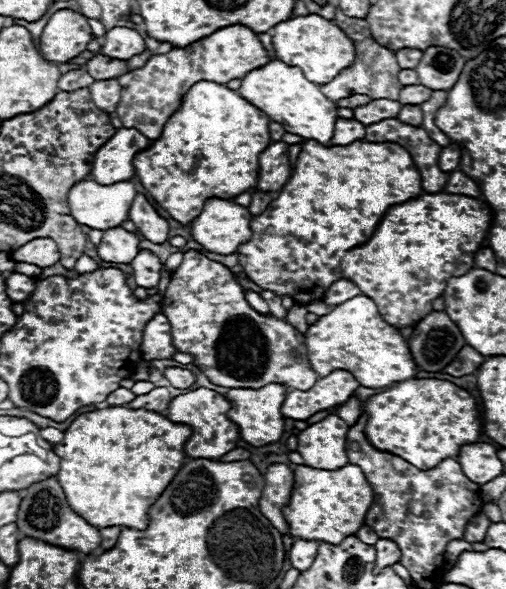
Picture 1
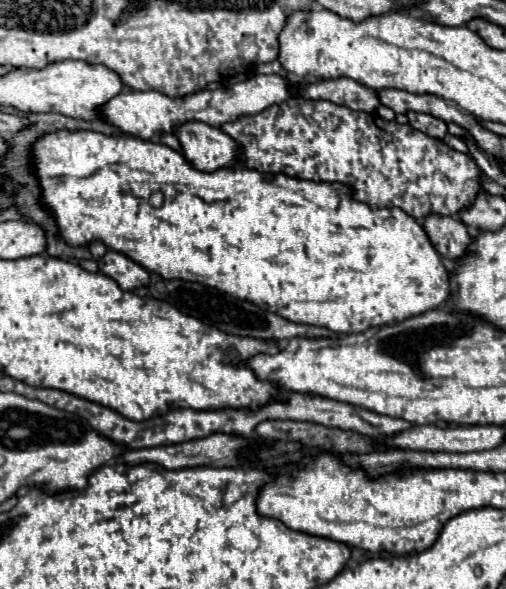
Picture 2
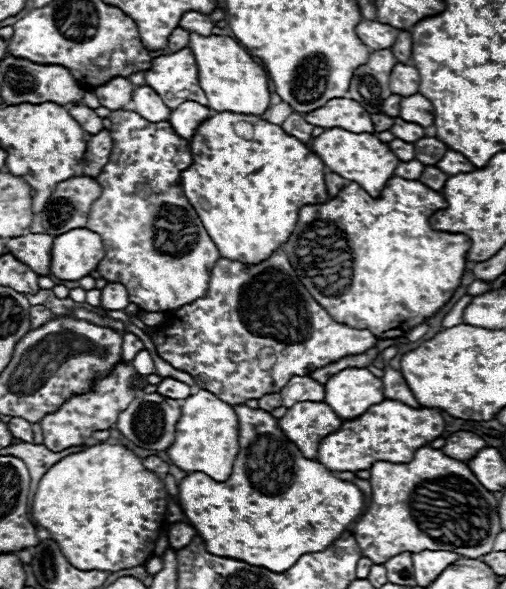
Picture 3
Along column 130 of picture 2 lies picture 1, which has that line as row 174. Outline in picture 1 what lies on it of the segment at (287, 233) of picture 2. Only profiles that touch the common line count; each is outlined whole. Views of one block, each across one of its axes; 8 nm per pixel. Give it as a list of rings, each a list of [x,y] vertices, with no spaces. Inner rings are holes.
[[[198,82],[184,96],[184,102],[178,112],[174,112],[158,140],[154,140],[144,152],[136,154],[134,168],[148,190],[148,194],[182,226],[188,226],[202,210],[206,200],[210,198],[234,198],[240,192],[250,192],[256,188],[258,180],[258,156],[264,152],[272,140],[268,130],[270,118],[244,100],[234,90],[216,82]]]

